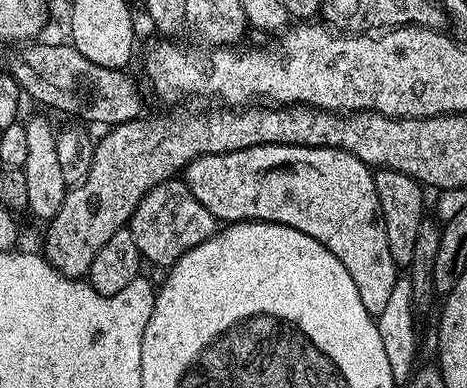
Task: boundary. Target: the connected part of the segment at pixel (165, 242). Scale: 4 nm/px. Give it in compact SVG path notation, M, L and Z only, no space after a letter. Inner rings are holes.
M169 180L158 184L132 213L130 229L141 255L163 268L171 268L190 248L217 233L218 220L194 196L187 181Z

